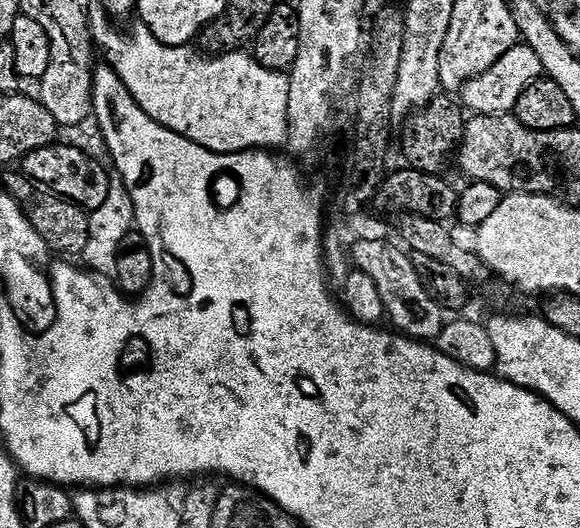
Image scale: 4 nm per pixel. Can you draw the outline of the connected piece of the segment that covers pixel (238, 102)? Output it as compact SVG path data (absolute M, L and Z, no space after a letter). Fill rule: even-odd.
M137 25L129 35L122 36L109 49L107 62L115 68L126 89L130 89L134 101L138 101L138 105L142 105L142 109L154 117L154 121L214 153L233 155L239 151L280 149L276 147L285 146L290 121L291 78L282 71L265 71L251 54L244 51L211 55L192 50L191 46L166 45L158 41L148 27Z

